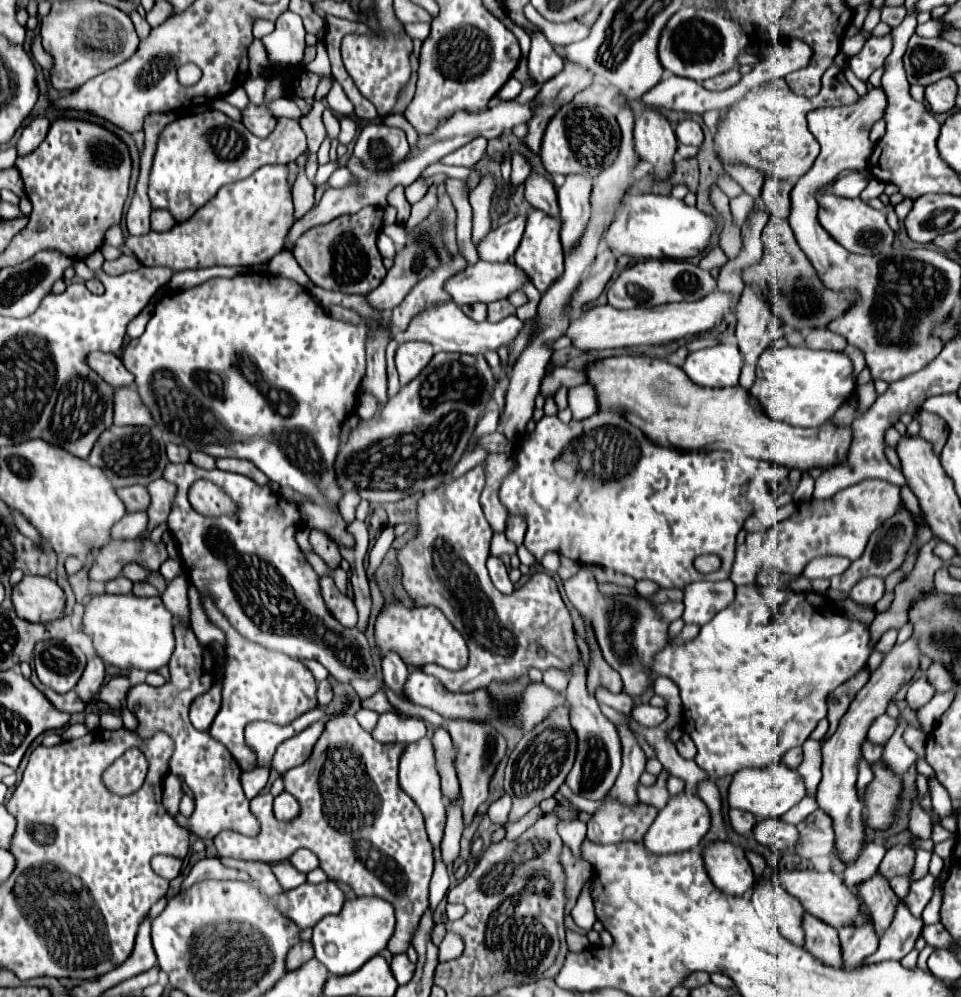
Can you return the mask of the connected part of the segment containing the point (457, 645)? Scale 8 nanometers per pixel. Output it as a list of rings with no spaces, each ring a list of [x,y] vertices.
[[[400,604],[384,606],[380,616],[374,624],[376,642],[380,652],[396,650],[408,666],[424,666],[428,662],[444,666],[448,670],[460,670],[468,666],[468,646],[462,634],[444,618],[442,610],[436,606],[422,606],[422,608],[404,608]]]

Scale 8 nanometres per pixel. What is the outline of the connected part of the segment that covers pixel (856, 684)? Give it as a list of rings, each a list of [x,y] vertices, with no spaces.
[[[864,666],[864,668],[860,670],[860,674],[852,676],[846,684],[838,686],[838,688],[830,694],[830,698],[828,698],[828,720],[830,720],[830,728],[828,728],[826,736],[822,738],[822,742],[826,742],[826,740],[836,732],[840,718],[846,714],[846,710],[848,710],[852,698],[854,698],[856,692],[868,682],[868,678],[870,678],[870,670],[868,670],[868,666]]]

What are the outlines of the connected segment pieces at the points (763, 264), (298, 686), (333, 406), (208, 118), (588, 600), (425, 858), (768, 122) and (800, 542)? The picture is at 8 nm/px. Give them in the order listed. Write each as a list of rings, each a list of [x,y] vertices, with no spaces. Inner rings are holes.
[[[770,218],[764,230],[764,256],[756,266],[744,272],[744,282],[758,286],[766,286],[768,282],[768,296],[772,300],[772,306],[776,308],[776,316],[780,318],[780,322],[788,324],[790,330],[800,332],[808,332],[818,326],[824,328],[830,320],[834,320],[852,304],[854,296],[850,292],[834,294],[832,290],[826,290],[820,284],[812,264],[796,244],[788,222],[780,218]]]
[[[202,596],[202,608],[212,624],[216,624],[226,636],[226,668],[222,680],[222,708],[210,726],[212,738],[222,742],[242,770],[256,768],[256,758],[252,750],[244,744],[244,726],[254,720],[268,720],[274,724],[288,724],[296,716],[312,710],[316,706],[316,690],[318,684],[312,672],[296,658],[280,654],[276,650],[268,650],[256,642],[248,642],[238,630],[232,630],[232,624],[220,614],[216,606],[212,606],[208,596]]]
[[[248,272],[236,278],[212,278],[200,286],[188,288],[188,290],[178,290],[168,296],[164,296],[156,308],[154,314],[146,326],[146,332],[130,340],[130,344],[124,348],[122,362],[124,366],[136,376],[136,390],[142,396],[142,402],[152,410],[152,416],[156,420],[156,426],[160,426],[164,440],[174,442],[180,446],[186,446],[190,450],[202,450],[214,458],[220,456],[234,456],[234,458],[244,458],[256,464],[272,482],[276,482],[282,488],[292,488],[296,494],[302,496],[300,502],[296,502],[300,510],[300,518],[308,528],[322,530],[332,538],[338,548],[354,548],[356,540],[348,532],[348,522],[342,518],[338,510],[338,502],[344,496],[344,490],[340,490],[340,484],[336,482],[336,454],[340,450],[340,426],[346,420],[348,414],[352,414],[356,406],[356,394],[358,386],[364,378],[366,370],[366,338],[368,338],[368,324],[362,320],[358,326],[350,322],[340,322],[330,318],[324,308],[310,296],[306,288],[302,288],[298,282],[282,278],[282,276],[272,276],[272,274],[258,274],[258,272]]]
[[[206,110],[200,114],[180,116],[170,122],[158,138],[150,170],[148,196],[152,208],[168,210],[176,222],[188,220],[200,206],[216,196],[224,184],[248,178],[254,170],[266,164],[288,164],[306,152],[306,134],[302,126],[290,118],[280,118],[268,138],[248,134],[242,122],[228,118],[222,112]],[[232,126],[234,126],[234,158],[232,158]]]
[[[582,566],[576,576],[564,582],[564,590],[574,608],[590,622],[604,660],[620,672],[624,692],[632,696],[642,694],[648,684],[652,656],[664,648],[668,636],[668,622],[664,622],[664,618],[658,614],[656,604],[642,596],[604,596],[594,580],[594,574],[586,570],[586,566]]]
[[[352,714],[330,718],[310,758],[282,774],[284,790],[300,802],[300,816],[292,822],[278,822],[272,815],[272,794],[259,794],[250,801],[250,808],[262,824],[260,834],[248,838],[244,834],[220,832],[214,838],[218,854],[276,864],[288,860],[300,848],[312,850],[328,880],[340,880],[350,884],[358,896],[376,896],[394,906],[396,930],[388,942],[388,950],[392,954],[406,952],[412,932],[428,908],[428,884],[434,856],[420,808],[412,798],[408,798],[408,794],[404,794],[398,782],[398,762],[400,754],[404,754],[404,746],[406,744],[400,742],[382,744],[374,740],[374,736],[366,732]]]
[[[830,66],[822,76],[822,88],[816,96],[806,98],[788,90],[784,78],[772,80],[768,84],[750,88],[740,100],[728,106],[722,122],[714,132],[714,150],[718,160],[728,164],[746,164],[758,172],[776,178],[784,178],[796,184],[802,174],[806,174],[820,154],[816,138],[810,134],[806,124],[806,114],[822,106],[844,106],[858,100],[856,90],[848,84],[844,72],[838,66]]]
[[[862,480],[840,490],[832,498],[812,498],[808,502],[802,502],[790,518],[768,530],[764,544],[756,548],[740,544],[736,548],[730,580],[736,586],[756,584],[756,576],[764,566],[772,566],[778,572],[798,576],[812,558],[820,556],[844,556],[848,560],[856,560],[860,554],[864,554],[864,546],[870,534],[902,508],[904,500],[900,496],[900,488],[886,480]]]

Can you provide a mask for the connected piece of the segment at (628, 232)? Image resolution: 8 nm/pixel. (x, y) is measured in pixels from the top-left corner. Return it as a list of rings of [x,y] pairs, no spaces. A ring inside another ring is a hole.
[[[628,194],[618,206],[616,220],[606,230],[608,246],[618,254],[628,254],[636,260],[648,258],[674,258],[688,260],[702,254],[716,232],[714,216],[688,206],[674,196],[656,194]]]

